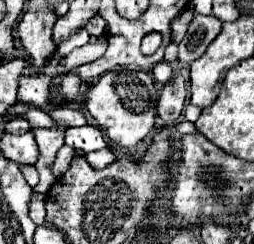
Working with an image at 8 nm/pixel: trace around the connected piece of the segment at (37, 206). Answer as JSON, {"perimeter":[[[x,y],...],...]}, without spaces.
{"perimeter":[[[32,194],[32,200],[30,200],[30,218],[34,220],[34,224],[44,224],[44,216],[46,216],[46,210],[44,210],[44,194]]]}

